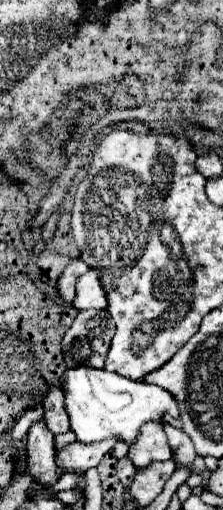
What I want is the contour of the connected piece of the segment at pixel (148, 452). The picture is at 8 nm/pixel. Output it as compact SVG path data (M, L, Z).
M148 423L140 431L140 437L134 445L130 445L130 461L136 469L148 467L152 461L164 461L170 459L170 447L166 443L166 435L160 425Z

